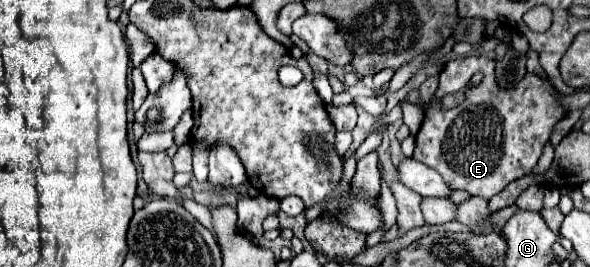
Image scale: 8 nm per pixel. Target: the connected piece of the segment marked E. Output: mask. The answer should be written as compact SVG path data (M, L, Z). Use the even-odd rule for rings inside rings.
M461 56L461 58L453 58L445 64L443 72L439 74L439 88L437 88L437 100L441 100L445 94L453 94L465 90L465 102L451 108L451 110L443 110L441 106L431 104L431 108L425 108L425 118L421 124L421 130L417 134L417 144L415 144L415 154L413 158L435 168L443 180L457 190L467 190L473 196L485 196L487 200L495 194L499 194L507 184L511 184L517 178L523 178L525 174L529 174L535 166L537 160L543 154L545 144L549 142L553 128L557 122L561 122L565 118L565 108L561 106L561 102L557 100L557 92L553 90L553 86L549 84L547 78L541 80L539 74L529 72L513 90L503 90L497 86L495 80L495 62L487 56ZM475 72L483 72L485 78L479 86L475 88L467 88L469 78Z

